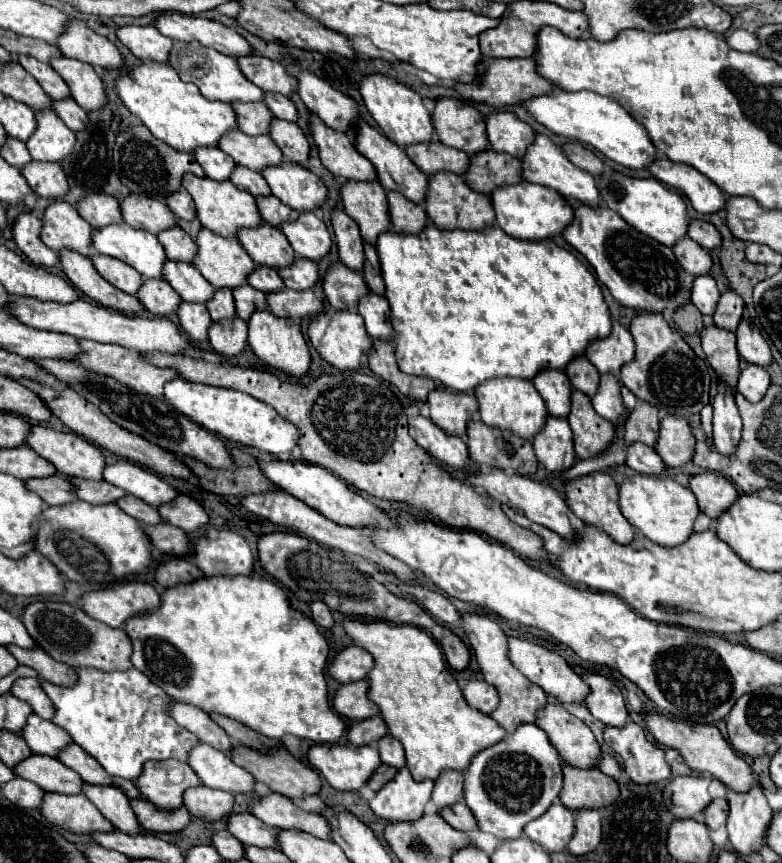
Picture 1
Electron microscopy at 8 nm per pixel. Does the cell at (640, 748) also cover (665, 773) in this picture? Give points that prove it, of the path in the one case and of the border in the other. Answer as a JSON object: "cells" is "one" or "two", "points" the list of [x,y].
{"cells":"one","points":[[650,763]]}

